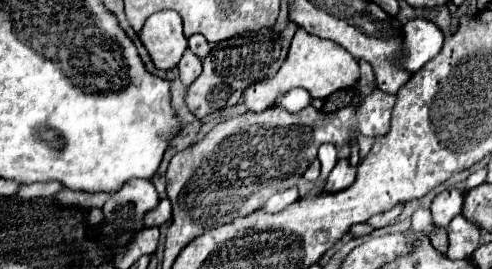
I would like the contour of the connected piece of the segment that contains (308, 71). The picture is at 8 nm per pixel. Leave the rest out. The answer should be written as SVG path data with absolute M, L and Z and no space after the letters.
M298 29L290 43L290 49L288 49L288 55L286 55L282 67L272 77L266 77L266 79L250 85L244 93L244 103L250 111L262 111L268 107L268 103L274 103L276 97L284 95L290 89L296 89L296 87L304 87L312 95L312 99L326 99L340 89L352 89L358 83L358 79L360 79L358 61L350 53L346 53L334 41L306 35L304 29Z

